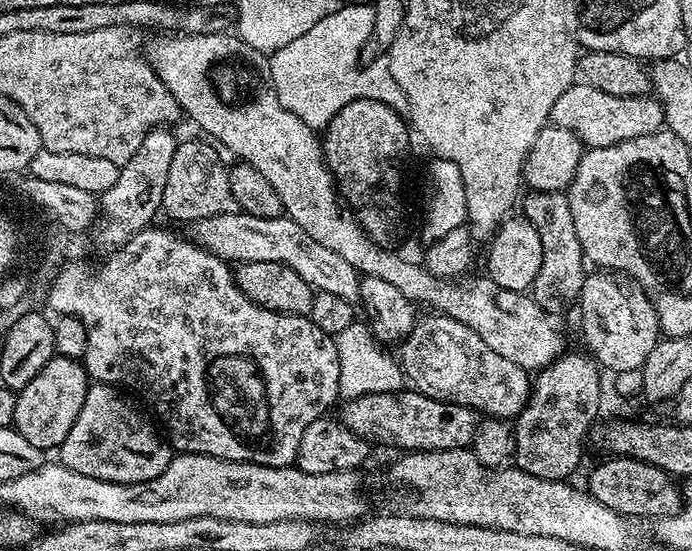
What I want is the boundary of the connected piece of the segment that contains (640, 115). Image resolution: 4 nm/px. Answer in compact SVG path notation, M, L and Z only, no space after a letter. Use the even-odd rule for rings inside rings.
M573 82L562 94L562 98L554 102L550 120L555 127L570 130L588 148L614 146L642 134L659 132L665 127L664 106L659 99L651 95L638 98L615 97L585 82Z

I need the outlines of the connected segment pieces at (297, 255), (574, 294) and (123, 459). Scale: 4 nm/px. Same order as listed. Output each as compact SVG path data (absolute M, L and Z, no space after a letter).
M227 212L210 218L191 221L191 239L207 252L221 256L229 262L278 262L282 266L290 266L294 274L302 274L302 278L316 292L338 294L343 300L353 302L360 300L360 282L356 268L346 262L346 258L334 254L334 250L326 250L322 242L314 242L298 222L288 219L287 215L278 218L254 218L241 212Z
M529 191L523 197L522 208L523 204L524 219L532 223L534 230L538 230L538 238L542 238L542 270L538 270L534 285L535 299L544 306L575 301L584 285L586 257L582 242L578 242L578 230L574 230L574 214L570 214L567 195L562 192Z
M93 383L86 394L86 402L74 422L70 426L70 434L60 443L58 449L59 463L73 468L78 474L93 476L106 482L118 482L119 484L147 484L148 481L158 478L162 470L172 461L174 452L166 443L165 437L159 431L148 425L144 416L139 416L128 404L120 400L112 400L113 389L107 384Z

